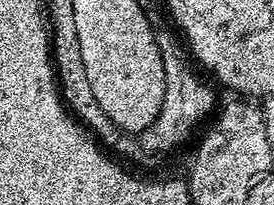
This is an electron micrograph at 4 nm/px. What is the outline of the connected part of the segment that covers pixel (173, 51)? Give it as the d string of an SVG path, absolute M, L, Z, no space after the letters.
M161 27L155 29L155 42L159 45L165 67L165 97L161 99L161 109L157 111L157 117L153 119L153 123L149 123L145 131L137 134L140 147L147 153L167 153L170 149L185 144L190 139L191 132L203 120L206 122L216 108L214 91L191 70L192 62L185 56L185 49L180 38L174 32L172 33Z

